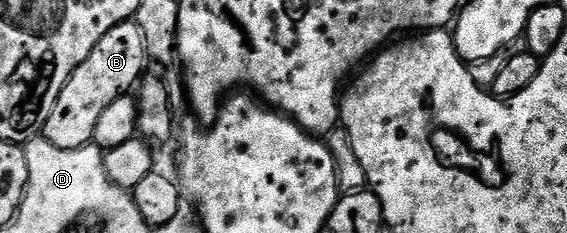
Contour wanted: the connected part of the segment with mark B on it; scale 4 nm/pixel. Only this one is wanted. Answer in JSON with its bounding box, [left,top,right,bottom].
[40,21,148,149]

